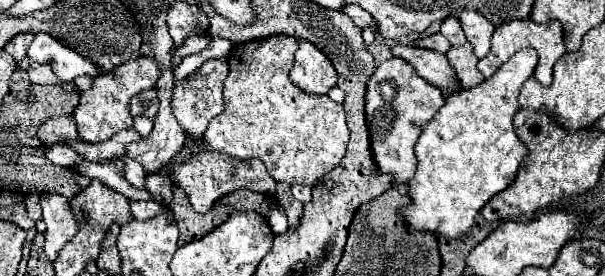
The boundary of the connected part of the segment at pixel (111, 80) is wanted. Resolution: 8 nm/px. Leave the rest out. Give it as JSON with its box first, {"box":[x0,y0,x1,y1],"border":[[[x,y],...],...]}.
{"box":[73,57,159,143],"border":[[[145,57],[123,63],[121,67],[115,67],[113,71],[99,75],[93,81],[91,89],[81,93],[79,105],[73,111],[79,137],[89,143],[101,143],[101,141],[111,139],[117,131],[131,129],[133,117],[129,115],[129,99],[145,89],[151,89],[157,81],[157,75],[159,75],[159,67],[151,59],[145,59]]]}

